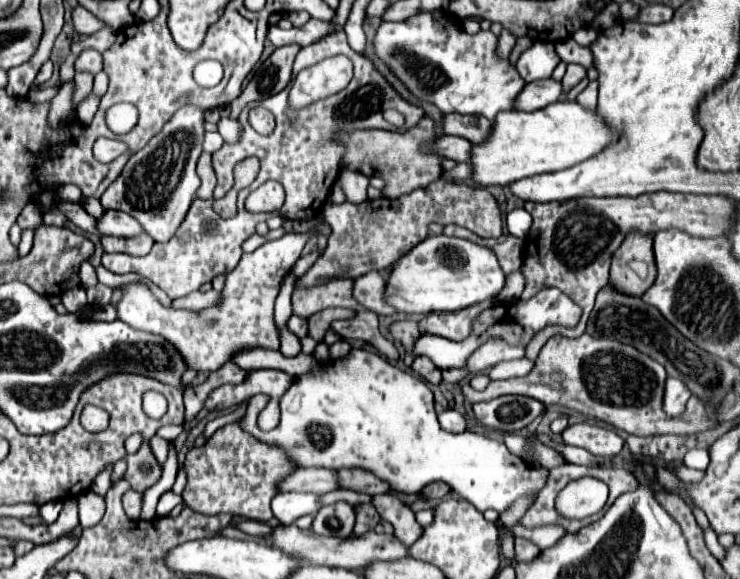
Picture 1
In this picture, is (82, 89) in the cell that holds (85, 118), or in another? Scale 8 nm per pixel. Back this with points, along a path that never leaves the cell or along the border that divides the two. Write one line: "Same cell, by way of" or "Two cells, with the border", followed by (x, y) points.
Two cells, with the border (75, 111), (77, 111), (77, 109), (81, 106), (81, 103), (83, 103), (83, 101), (85, 101), (85, 99), (91, 93), (93, 93)

